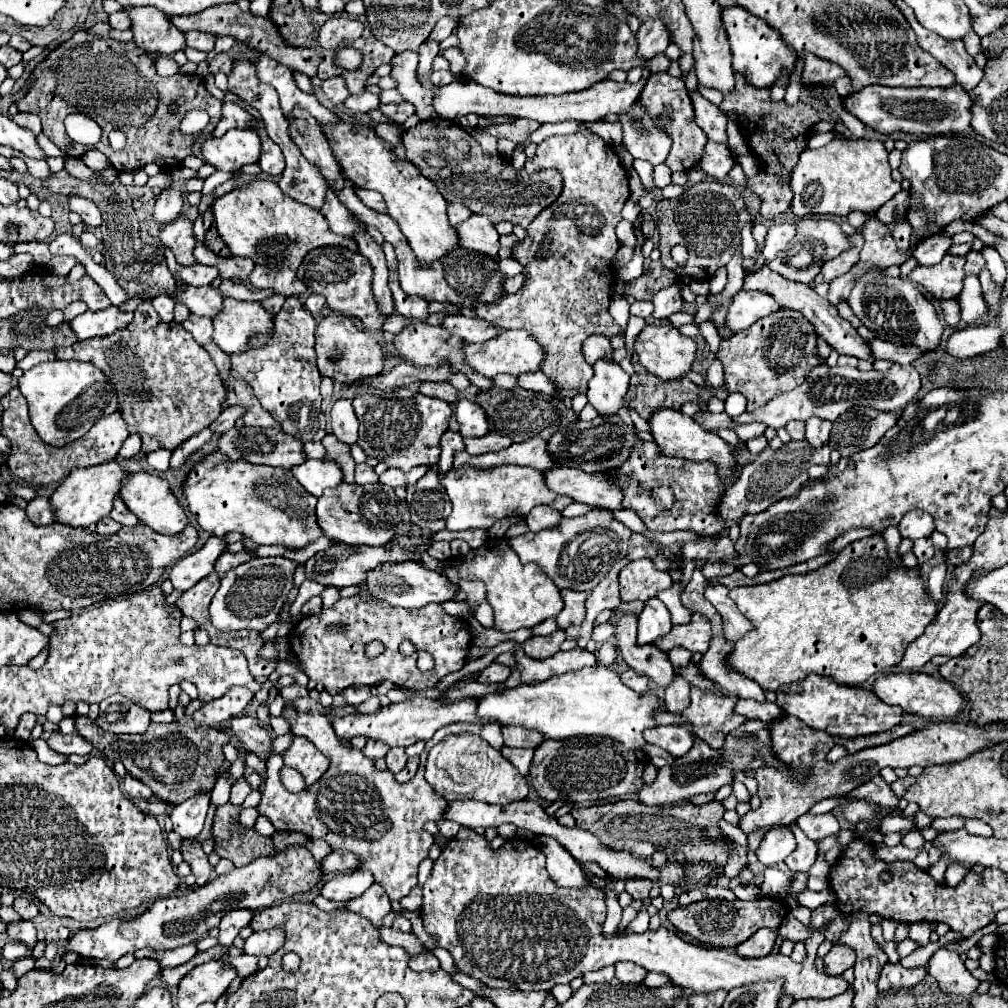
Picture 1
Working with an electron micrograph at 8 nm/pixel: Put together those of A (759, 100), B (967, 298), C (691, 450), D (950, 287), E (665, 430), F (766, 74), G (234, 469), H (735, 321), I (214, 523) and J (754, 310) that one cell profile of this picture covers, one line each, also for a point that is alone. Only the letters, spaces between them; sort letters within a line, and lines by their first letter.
A
B
C E
D
F
G I
H J

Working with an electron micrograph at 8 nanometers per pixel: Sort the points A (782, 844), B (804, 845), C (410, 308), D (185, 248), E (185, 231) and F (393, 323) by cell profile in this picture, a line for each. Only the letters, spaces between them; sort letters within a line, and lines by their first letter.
A
B
C
D E
F

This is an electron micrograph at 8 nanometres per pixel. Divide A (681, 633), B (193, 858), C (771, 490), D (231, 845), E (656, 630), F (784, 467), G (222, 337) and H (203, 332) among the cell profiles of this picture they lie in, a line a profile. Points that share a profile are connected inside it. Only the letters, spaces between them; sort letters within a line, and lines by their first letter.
A
B
C F
D
E
G
H

